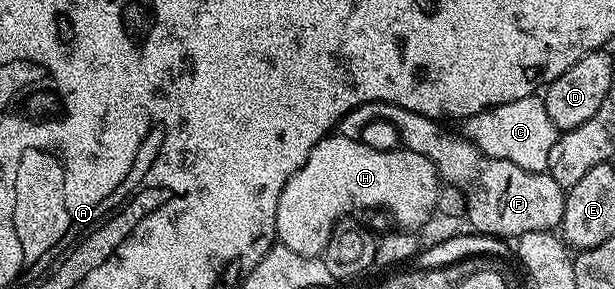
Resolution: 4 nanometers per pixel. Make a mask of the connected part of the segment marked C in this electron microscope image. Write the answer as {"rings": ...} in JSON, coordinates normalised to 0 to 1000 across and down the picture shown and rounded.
{"rings":[[[875,329],[841,339],[841,353],[821,353],[772,401],[761,401],[751,443],[751,467],[774,498],[790,540],[826,554],[847,574],[847,588],[862,595],[889,592],[893,519],[899,519],[899,491],[906,491],[911,464],[899,422],[893,422],[893,381],[886,381]]]}

